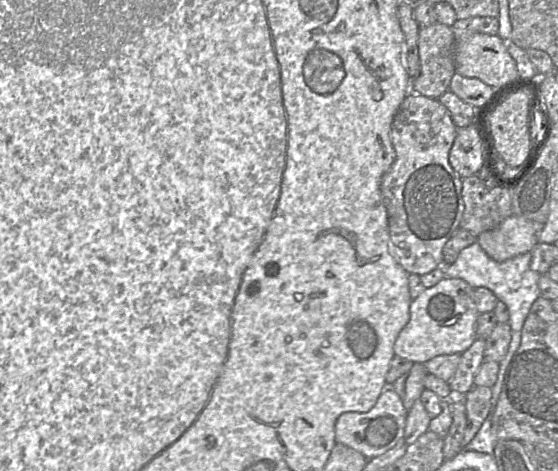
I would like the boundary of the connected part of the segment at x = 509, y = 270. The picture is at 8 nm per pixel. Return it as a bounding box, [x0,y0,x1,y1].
[442,241,541,361]

